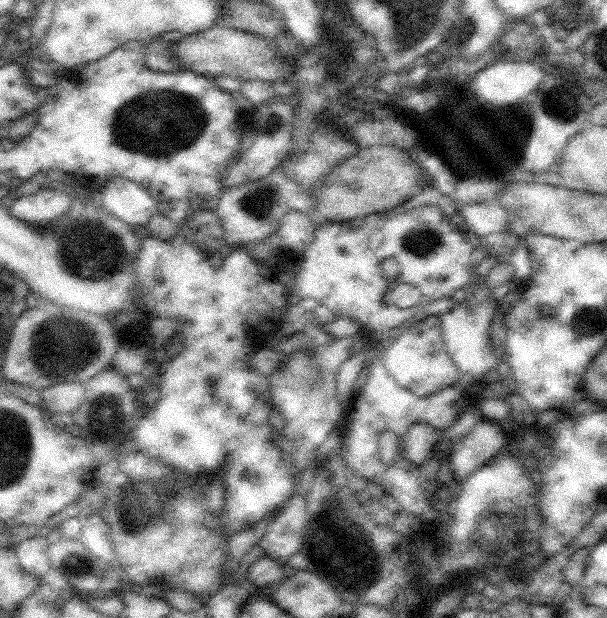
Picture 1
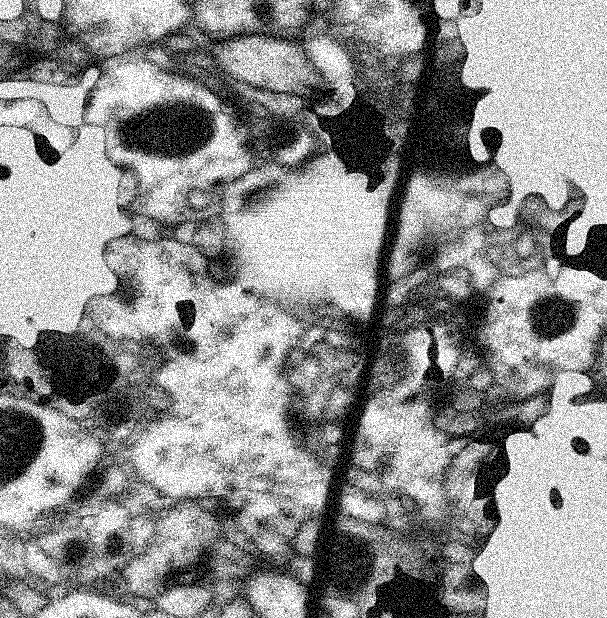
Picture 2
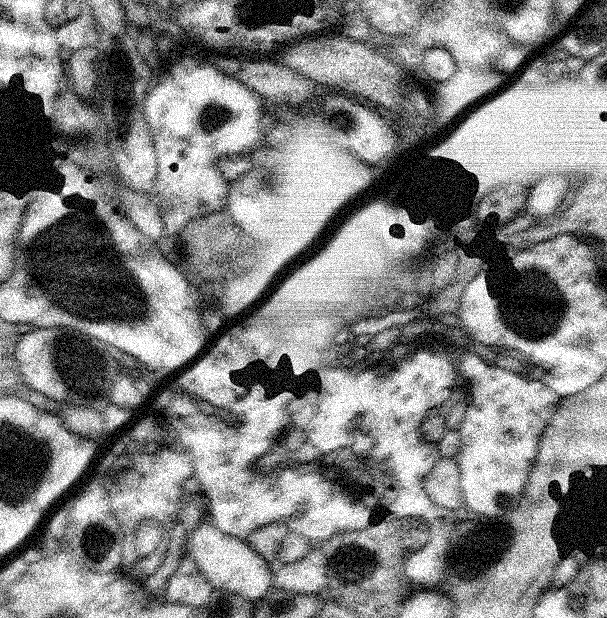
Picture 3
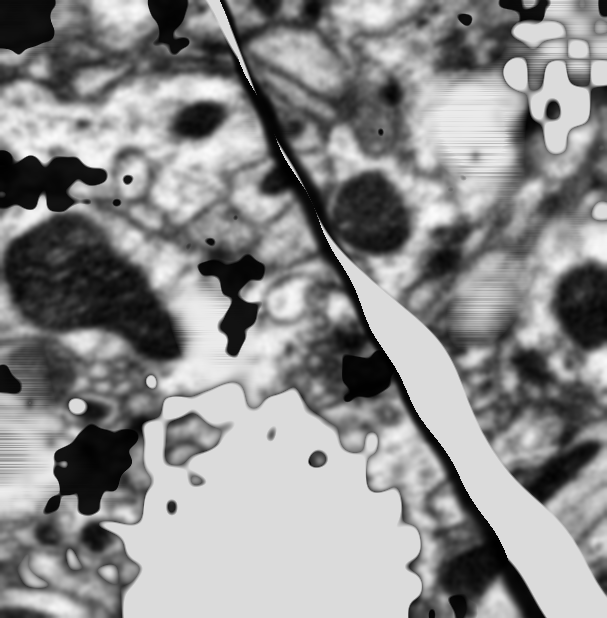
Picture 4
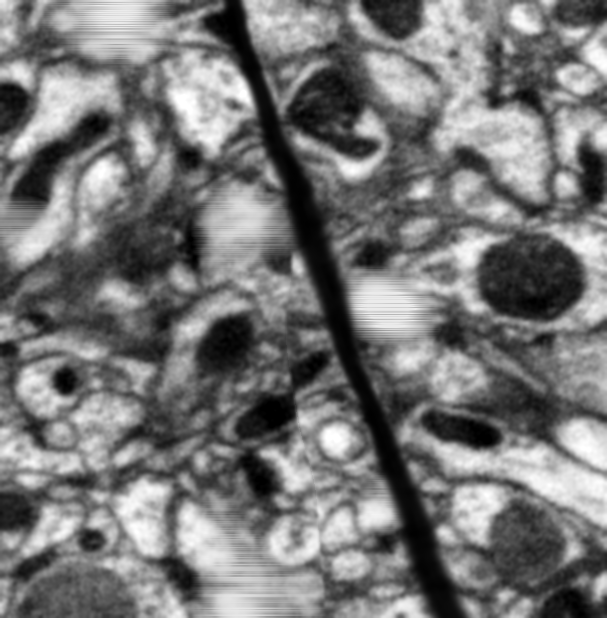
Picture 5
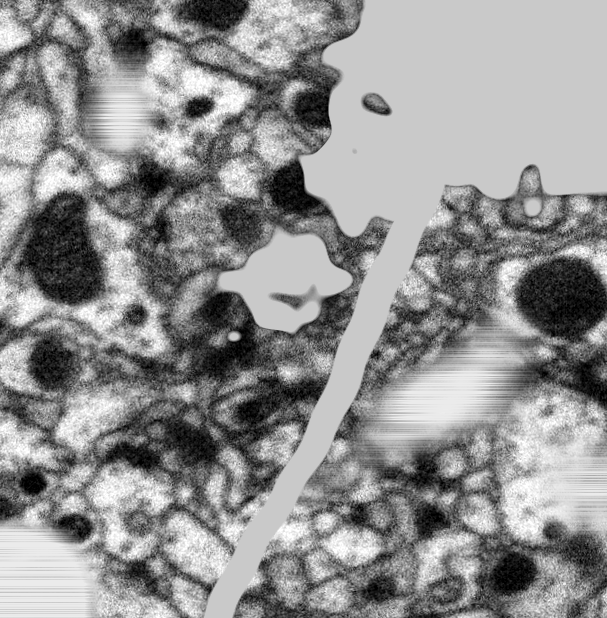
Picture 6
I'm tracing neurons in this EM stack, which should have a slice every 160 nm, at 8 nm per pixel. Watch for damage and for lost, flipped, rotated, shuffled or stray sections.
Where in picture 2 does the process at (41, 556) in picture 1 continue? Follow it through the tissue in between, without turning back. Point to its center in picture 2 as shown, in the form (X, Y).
(41, 566)

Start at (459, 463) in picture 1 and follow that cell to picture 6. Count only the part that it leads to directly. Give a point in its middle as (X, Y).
(478, 513)

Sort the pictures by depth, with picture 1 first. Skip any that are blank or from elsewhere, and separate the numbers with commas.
1, 2, 4, 3, 6, 5

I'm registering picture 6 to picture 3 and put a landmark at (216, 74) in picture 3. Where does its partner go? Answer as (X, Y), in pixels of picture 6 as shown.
(192, 66)

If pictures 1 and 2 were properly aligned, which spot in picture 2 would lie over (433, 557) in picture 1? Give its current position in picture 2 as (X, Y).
(426, 549)

